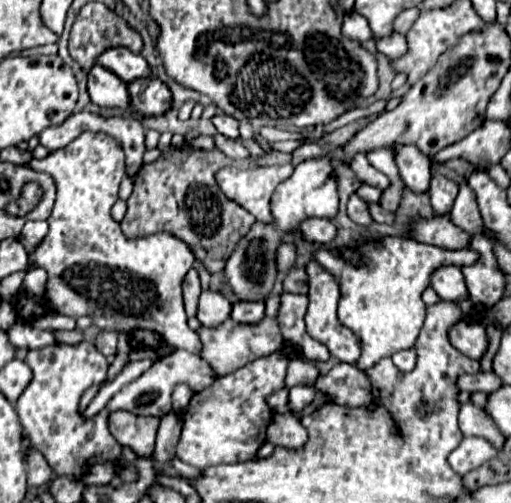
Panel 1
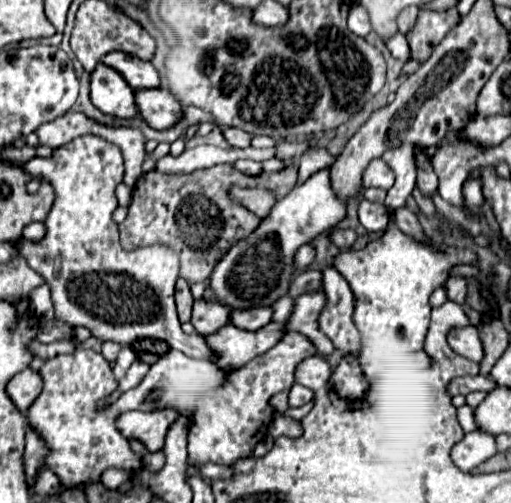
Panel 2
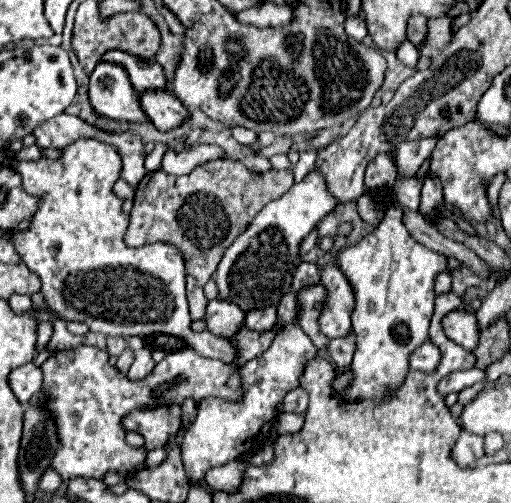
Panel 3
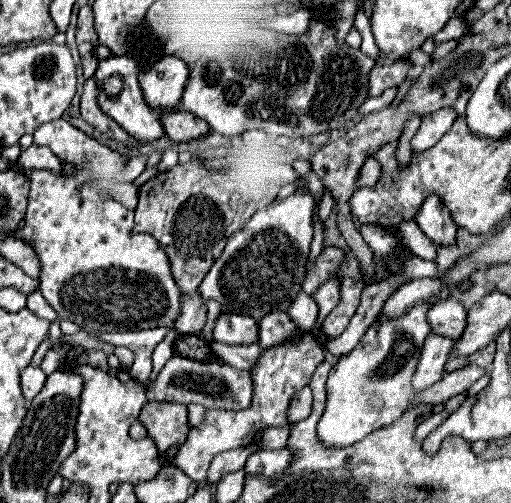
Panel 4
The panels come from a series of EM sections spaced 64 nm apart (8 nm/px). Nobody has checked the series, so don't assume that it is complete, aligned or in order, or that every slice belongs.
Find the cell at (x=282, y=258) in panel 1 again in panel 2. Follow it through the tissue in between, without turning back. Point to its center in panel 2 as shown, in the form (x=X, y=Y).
(x=308, y=254)

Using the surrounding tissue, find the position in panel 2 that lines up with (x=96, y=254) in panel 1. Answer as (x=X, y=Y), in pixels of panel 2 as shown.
(x=96, y=261)

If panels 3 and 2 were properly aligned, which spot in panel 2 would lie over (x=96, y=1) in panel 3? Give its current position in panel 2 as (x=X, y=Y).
(x=99, y=3)

